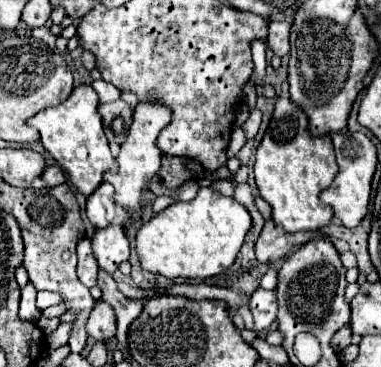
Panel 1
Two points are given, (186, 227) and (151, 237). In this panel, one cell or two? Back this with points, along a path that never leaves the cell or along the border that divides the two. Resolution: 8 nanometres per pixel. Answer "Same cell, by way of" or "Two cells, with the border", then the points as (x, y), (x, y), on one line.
Same cell, by way of (172, 230), (157, 240)

